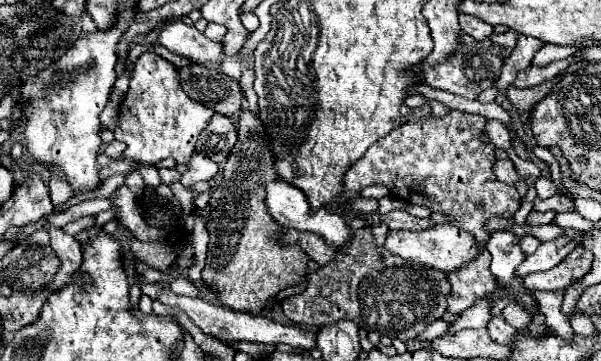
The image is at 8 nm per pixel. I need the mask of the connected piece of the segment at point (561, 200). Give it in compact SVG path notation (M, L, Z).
M556 194L549 199L540 199L538 196L533 201L533 210L545 212L548 210L556 213L575 211L573 199L562 194Z

